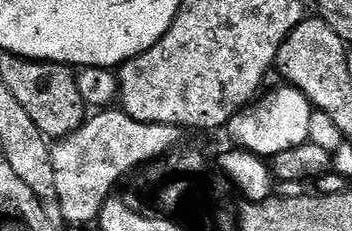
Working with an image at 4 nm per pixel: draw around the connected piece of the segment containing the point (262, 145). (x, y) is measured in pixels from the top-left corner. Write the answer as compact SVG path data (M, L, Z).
M284 84L280 88L264 93L250 106L236 114L228 124L227 134L230 134L235 140L233 142L244 151L270 158L282 150L309 142L308 128L312 111L311 103L301 94L299 88Z

